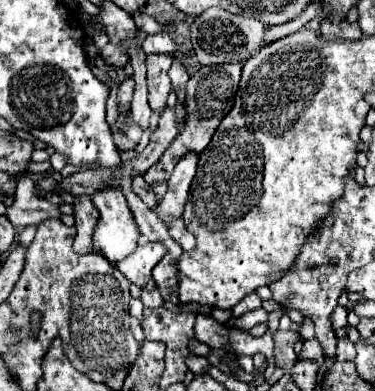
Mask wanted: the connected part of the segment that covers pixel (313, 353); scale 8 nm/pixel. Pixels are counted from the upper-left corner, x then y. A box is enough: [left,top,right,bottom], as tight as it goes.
[299,339,323,365]

